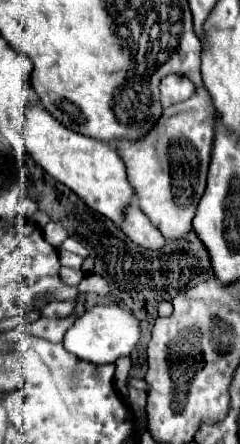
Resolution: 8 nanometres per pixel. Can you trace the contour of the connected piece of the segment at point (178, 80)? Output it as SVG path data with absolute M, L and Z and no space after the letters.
M166 75L160 83L160 93L162 93L162 107L170 107L174 103L190 99L196 93L196 87L182 75Z

